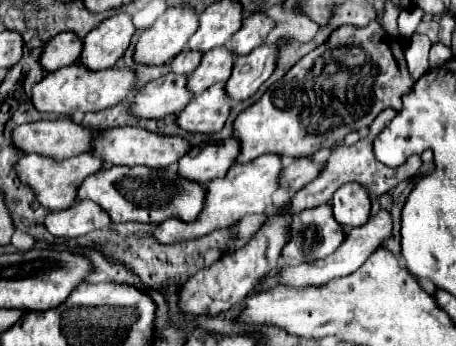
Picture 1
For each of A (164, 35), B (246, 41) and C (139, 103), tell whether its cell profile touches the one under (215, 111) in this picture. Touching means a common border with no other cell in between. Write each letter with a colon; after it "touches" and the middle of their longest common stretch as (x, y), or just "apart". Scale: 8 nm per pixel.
A: apart
B: apart
C: touches (184, 107)

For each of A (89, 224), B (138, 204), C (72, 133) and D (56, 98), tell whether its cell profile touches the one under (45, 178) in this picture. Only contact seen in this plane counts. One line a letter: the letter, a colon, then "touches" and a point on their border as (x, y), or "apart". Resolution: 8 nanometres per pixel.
A: touches (63, 209)
B: touches (84, 179)
C: touches (52, 159)
D: apart

